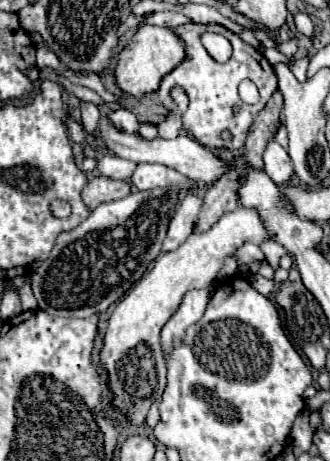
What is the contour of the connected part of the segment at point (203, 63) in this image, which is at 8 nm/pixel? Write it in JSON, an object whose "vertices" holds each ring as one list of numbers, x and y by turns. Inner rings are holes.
{"vertices":[[186,24,180,28,174,28,178,32,178,36,184,40,186,48,188,48,188,60,184,60,184,64,176,66,160,84,158,88,158,98,164,104,166,110,176,110,176,102,170,96,170,90,174,86,184,88,184,92,188,94,188,110,184,114,184,130,188,134,192,134,202,146,206,148,228,148,228,150,240,150,244,146,246,134,254,122,254,118,258,116,258,112,266,106,266,102,270,100,270,96,276,92,278,82,276,82,276,74,274,68,268,64,268,60,264,58,264,54,256,52,256,48,248,46,246,42,242,42,234,32,225,28,220,24],[205,32,213,32,222,34,230,40,232,44,232,58,224,64,216,62,206,48,200,42,200,36],[242,80,252,80,258,86,260,92,260,102,254,106,248,106,240,100,238,96,238,86],[222,130,230,130,232,132,232,142,224,142,220,138]]}

